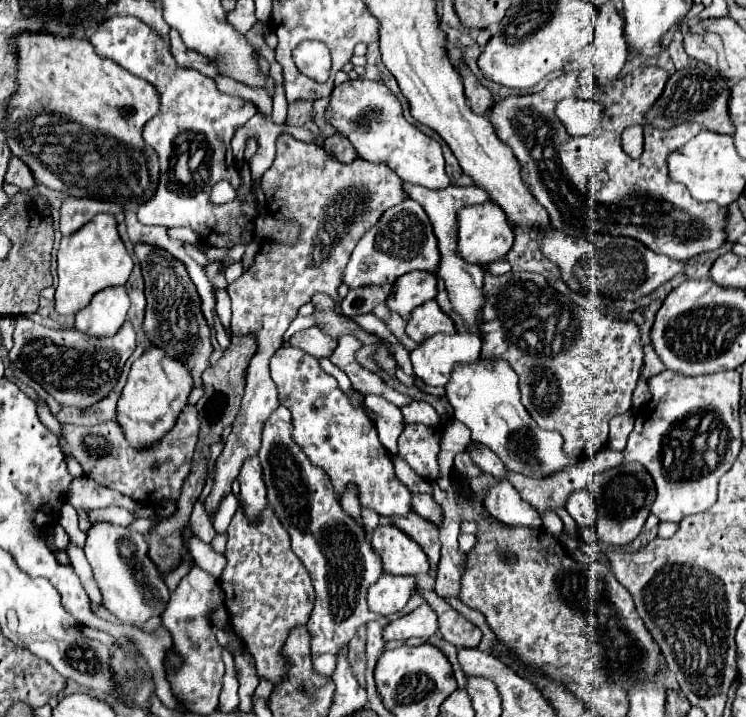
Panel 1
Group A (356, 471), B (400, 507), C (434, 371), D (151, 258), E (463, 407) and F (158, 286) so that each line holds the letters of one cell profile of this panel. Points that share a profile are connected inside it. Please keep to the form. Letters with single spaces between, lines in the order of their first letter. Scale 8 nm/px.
A B
C
D F
E

